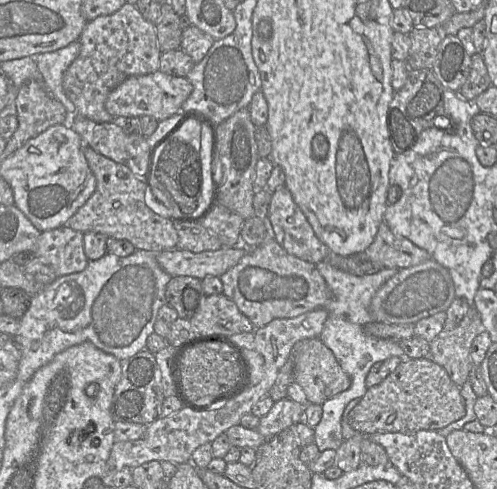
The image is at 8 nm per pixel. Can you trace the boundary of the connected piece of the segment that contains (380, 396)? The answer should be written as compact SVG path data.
M431 357L402 358L397 368L382 382L367 389L354 406L348 416L351 428L361 435L374 435L377 433L412 433L419 430L438 431L465 415L465 400L458 387L450 378L446 370L437 364Z

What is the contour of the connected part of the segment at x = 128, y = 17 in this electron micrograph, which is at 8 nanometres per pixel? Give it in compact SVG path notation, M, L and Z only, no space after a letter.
M126 2L114 13L87 22L78 40L80 53L63 75L63 90L79 116L96 123L113 123L115 117L105 108L110 92L129 76L159 70L162 52L155 25L144 19L135 4Z

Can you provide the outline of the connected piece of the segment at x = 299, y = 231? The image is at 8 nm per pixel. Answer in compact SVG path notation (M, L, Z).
M285 185L272 193L268 217L274 229L274 239L289 254L313 264L327 260L329 249L317 238Z

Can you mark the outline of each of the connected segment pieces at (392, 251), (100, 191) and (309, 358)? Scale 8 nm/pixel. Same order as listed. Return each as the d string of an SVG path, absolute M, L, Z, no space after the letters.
M385 223L380 225L374 241L364 254L382 268L408 268L432 259L426 250L407 238L393 234Z
M84 146L83 152L96 178L96 190L66 225L82 233L98 232L128 240L137 250L161 252L177 249L178 234L174 222L158 215L147 205L147 185L142 178L135 176L128 166L101 155L90 146Z
M319 338L298 342L293 349L291 361L294 381L303 388L308 404L322 405L351 386L350 376L341 368L333 352Z

